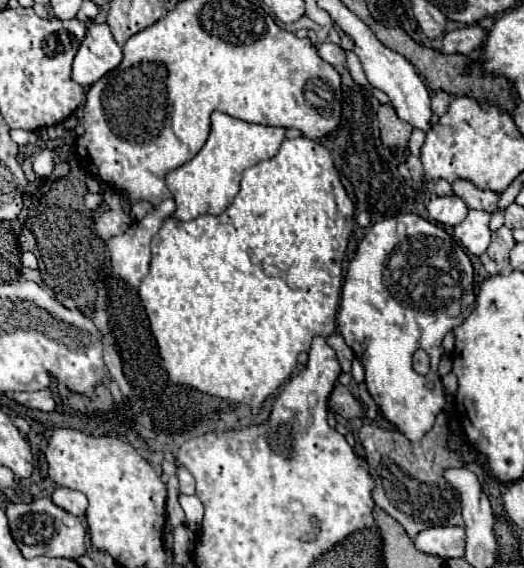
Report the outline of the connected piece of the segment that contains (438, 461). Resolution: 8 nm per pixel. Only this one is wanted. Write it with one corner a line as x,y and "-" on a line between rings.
438,417
436,425
416,443
408,441
398,431
388,431
376,425
364,425
358,433
358,439
366,449
370,475
376,481
376,487
372,491
374,503
382,507
390,517
394,517
410,537
416,537
418,531
424,531
428,527
464,527
462,515
458,511
460,497
442,477
444,469
464,465
454,451
446,449
448,429
444,417

